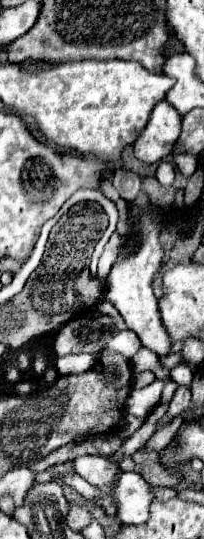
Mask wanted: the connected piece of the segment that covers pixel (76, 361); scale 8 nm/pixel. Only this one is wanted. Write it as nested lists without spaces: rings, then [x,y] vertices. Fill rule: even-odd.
[[[64,355],[56,359],[56,369],[60,375],[64,373],[82,373],[86,367],[94,363],[92,355]]]

